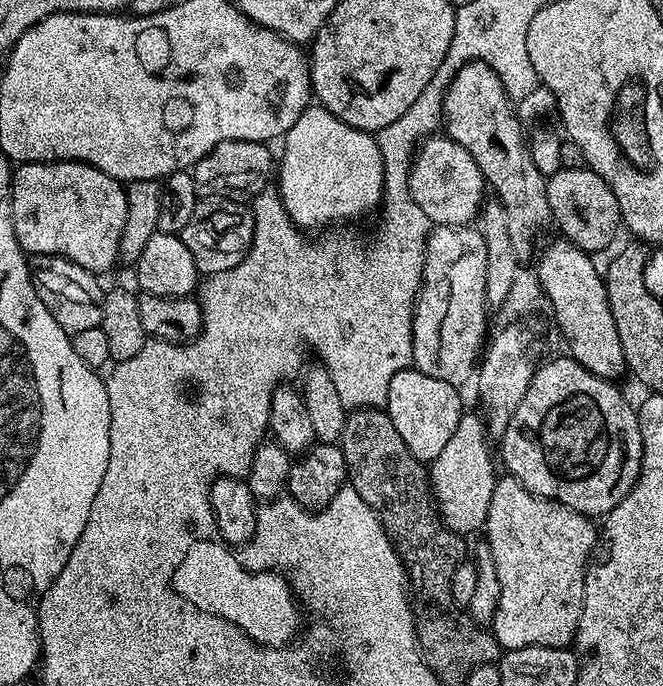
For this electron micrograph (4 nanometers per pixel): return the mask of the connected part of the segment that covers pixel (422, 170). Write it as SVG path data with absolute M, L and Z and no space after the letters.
M433 134L419 145L408 172L408 185L414 202L422 206L422 214L436 226L471 225L486 199L486 181L478 162L470 158L466 146L458 146L447 134Z

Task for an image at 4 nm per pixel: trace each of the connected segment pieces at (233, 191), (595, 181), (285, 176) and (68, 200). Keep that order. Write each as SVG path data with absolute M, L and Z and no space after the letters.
M227 140L218 142L214 150L210 150L191 169L196 187L196 195L200 198L214 200L238 200L251 202L259 192L269 187L268 179L274 176L274 152L267 143L258 140Z
M585 166L583 168L559 168L552 176L547 177L546 198L552 211L550 220L553 225L560 227L559 235L583 252L597 254L616 236L616 231L621 231L622 221L618 210L618 198L614 198L614 190L606 186L606 182L599 174Z
M309 103L306 110L302 110L302 114L298 114L298 122L294 122L294 126L290 126L290 130L282 137L282 145L284 144L284 153L278 156L278 180L280 176L280 185L278 191L280 200L284 203L284 208L288 211L288 216L295 222L297 228L301 230L309 230L308 228L320 228L323 224L328 224L331 220L344 220L349 216L350 219L356 220L359 216L364 216L367 212L375 213L381 207L384 198L384 159L382 158L382 150L380 149L380 141L373 133L363 132L354 126L346 126L346 122L342 122L338 118L334 118L334 114L330 114L330 110L320 107L319 104Z
M58 160L55 162L24 162L12 173L12 221L14 230L21 248L25 253L37 256L61 256L78 266L82 266L93 274L108 272L120 260L120 243L122 242L122 229L126 227L126 194L125 185L110 174L98 170L89 164L80 164L77 160Z

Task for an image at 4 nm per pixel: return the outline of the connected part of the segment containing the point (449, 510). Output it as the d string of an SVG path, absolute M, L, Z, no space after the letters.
M465 411L458 426L454 426L450 442L446 442L442 454L438 454L438 458L434 458L428 468L428 479L432 481L432 499L436 502L437 512L447 528L465 538L487 525L490 498L494 498L494 486L498 479L494 448L488 445L488 425L485 417L479 411L476 412Z

